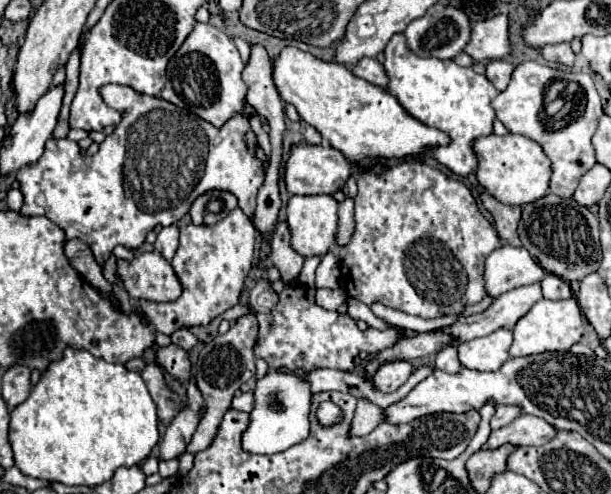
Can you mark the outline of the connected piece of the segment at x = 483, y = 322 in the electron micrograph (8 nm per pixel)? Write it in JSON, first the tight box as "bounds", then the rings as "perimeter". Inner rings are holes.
{"bounds":[444,283,542,345],"perimeter":[[[540,283],[524,285],[494,299],[494,303],[486,311],[470,317],[460,317],[454,325],[446,327],[444,331],[454,335],[456,337],[454,345],[458,345],[474,337],[484,337],[502,327],[512,329],[516,321],[524,317],[530,311],[530,307],[534,307],[534,303],[538,303],[540,299],[542,299]]]}

